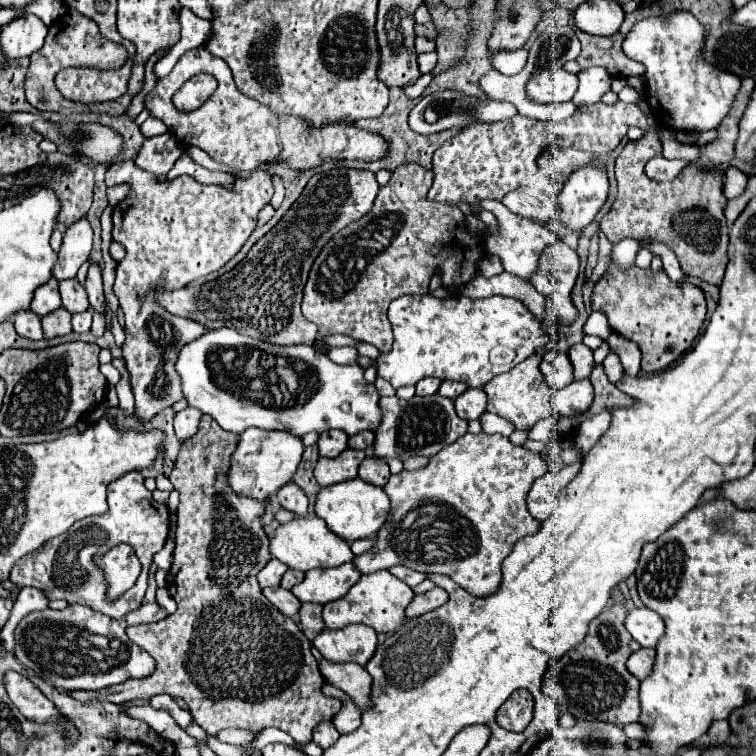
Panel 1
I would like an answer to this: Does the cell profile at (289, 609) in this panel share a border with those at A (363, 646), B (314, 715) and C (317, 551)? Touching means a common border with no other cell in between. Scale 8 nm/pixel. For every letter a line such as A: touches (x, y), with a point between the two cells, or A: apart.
A: apart
B: touches (275, 606)
C: apart

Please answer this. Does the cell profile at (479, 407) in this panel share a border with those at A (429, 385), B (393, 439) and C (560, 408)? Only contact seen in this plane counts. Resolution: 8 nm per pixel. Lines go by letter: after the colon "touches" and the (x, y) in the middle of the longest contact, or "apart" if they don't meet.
A: apart
B: touches (456, 414)
C: apart

